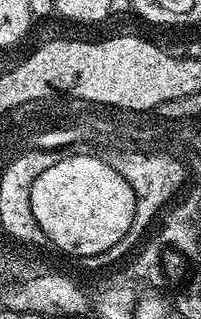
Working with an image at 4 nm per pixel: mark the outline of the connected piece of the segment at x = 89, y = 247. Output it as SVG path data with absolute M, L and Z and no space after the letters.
M68 154L61 164L45 168L33 180L31 207L48 243L52 242L63 254L95 260L129 232L134 220L135 192L101 156Z

